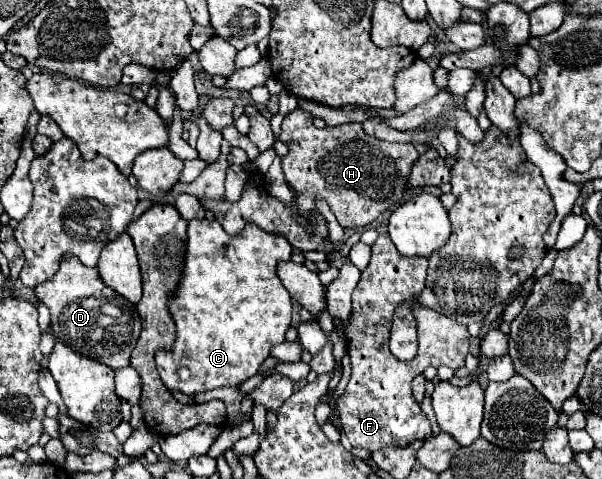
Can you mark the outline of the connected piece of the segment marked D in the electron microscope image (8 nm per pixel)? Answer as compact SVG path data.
M65 255L55 277L35 287L35 297L51 311L51 331L55 341L65 343L75 353L97 359L111 369L129 365L129 355L141 331L141 319L135 305L105 287L93 267L85 267L75 255Z

